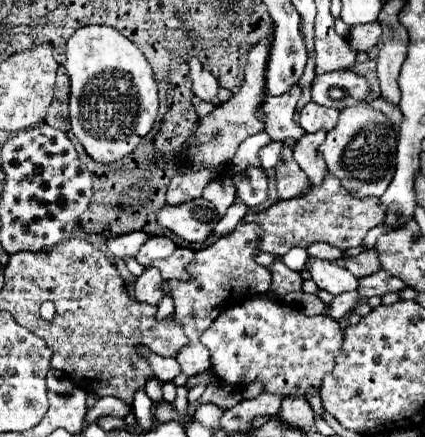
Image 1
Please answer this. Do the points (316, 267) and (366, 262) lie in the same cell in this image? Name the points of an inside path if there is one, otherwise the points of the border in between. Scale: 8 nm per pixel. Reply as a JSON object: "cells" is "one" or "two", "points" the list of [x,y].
{"cells":"two","points":[[341,263],[343,267],[346,268],[346,270],[348,270],[348,272],[351,272],[356,278],[359,279]]}

